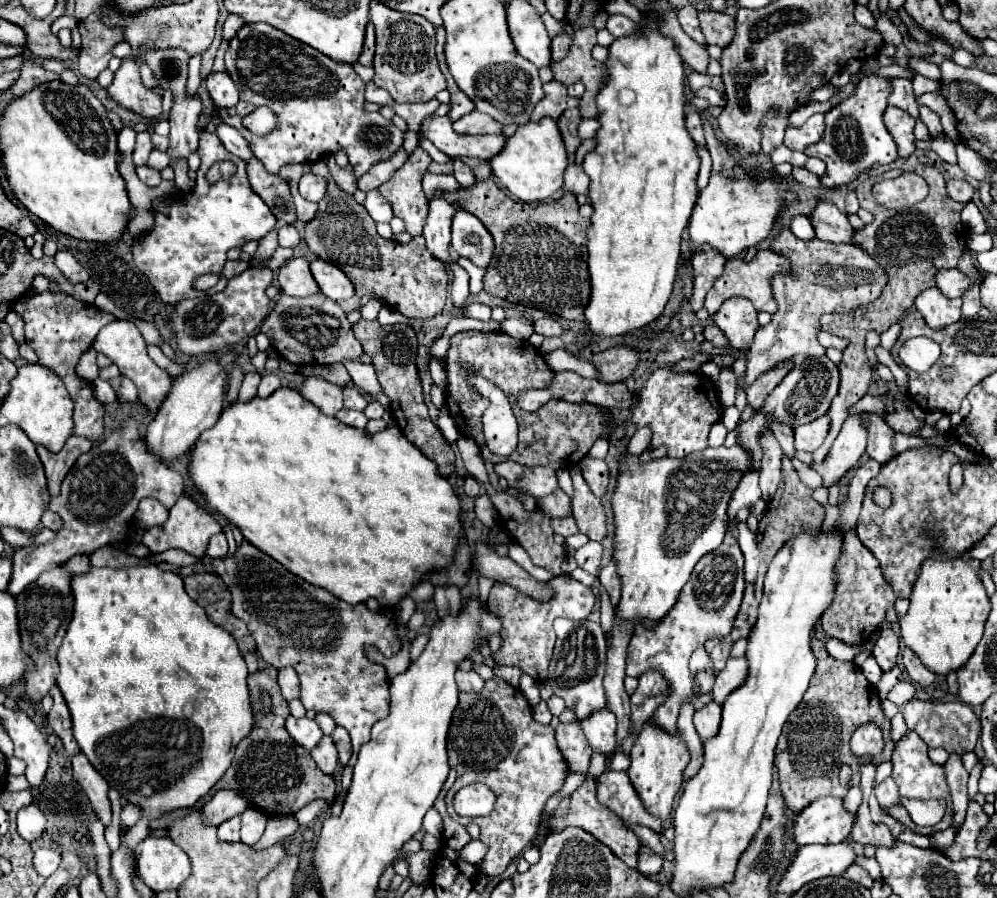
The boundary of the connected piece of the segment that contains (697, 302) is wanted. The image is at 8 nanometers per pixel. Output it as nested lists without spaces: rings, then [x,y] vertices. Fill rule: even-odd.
[[[704,246],[702,252],[692,256],[692,274],[694,274],[694,288],[692,298],[688,300],[688,306],[692,312],[700,310],[704,306],[706,292],[712,288],[712,282],[722,274],[726,258],[722,258],[716,250],[710,246]]]

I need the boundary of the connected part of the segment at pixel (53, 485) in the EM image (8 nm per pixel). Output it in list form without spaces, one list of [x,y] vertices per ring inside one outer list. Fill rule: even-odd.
[[[70,436],[58,454],[52,454],[44,446],[38,446],[38,456],[40,456],[44,470],[46,470],[50,496],[60,494],[60,484],[62,484],[64,476],[68,474],[72,464],[78,460],[78,456],[88,452],[90,448],[92,448],[92,442],[88,442],[86,438],[76,438],[76,436]]]

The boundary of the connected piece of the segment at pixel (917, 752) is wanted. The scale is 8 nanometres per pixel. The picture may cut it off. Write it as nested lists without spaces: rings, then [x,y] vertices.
[[[910,730],[896,742],[896,748],[894,748],[894,754],[892,754],[892,778],[896,780],[898,788],[900,788],[900,796],[904,798],[918,798],[918,800],[930,800],[930,798],[942,798],[946,802],[946,812],[944,812],[944,818],[932,826],[932,828],[922,828],[922,826],[916,826],[908,814],[908,810],[898,804],[898,806],[892,806],[888,808],[886,812],[900,820],[904,826],[908,826],[910,830],[918,832],[918,834],[934,834],[938,830],[946,830],[950,824],[952,824],[952,800],[950,800],[950,790],[948,790],[948,784],[946,784],[946,776],[944,776],[944,768],[940,764],[934,764],[930,758],[928,758],[928,746],[924,746],[924,742],[920,742],[920,736],[918,734],[912,734]]]

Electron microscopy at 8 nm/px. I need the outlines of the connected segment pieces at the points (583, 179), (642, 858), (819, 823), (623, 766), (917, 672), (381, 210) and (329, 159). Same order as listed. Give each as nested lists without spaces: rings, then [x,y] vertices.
[[[570,164],[564,172],[564,186],[562,190],[564,192],[572,192],[572,194],[588,194],[588,184],[590,184],[590,178],[584,174],[582,166],[580,164]]]
[[[642,846],[640,848],[640,854],[638,854],[638,870],[644,874],[644,876],[654,876],[660,872],[662,868],[662,862],[664,858],[654,854],[652,850],[648,850],[648,846]]]
[[[822,796],[794,816],[796,844],[836,844],[850,836],[856,814],[842,808],[840,798]]]
[[[616,751],[611,758],[610,767],[616,771],[627,771],[630,766],[630,756],[622,751]]]
[[[908,648],[902,650],[902,664],[904,664],[906,672],[910,674],[910,680],[920,686],[930,686],[936,678],[936,674],[932,674],[932,670],[928,670],[920,662],[920,658],[916,658],[916,654],[912,654],[912,650],[908,650]]]
[[[370,190],[368,194],[366,194],[366,202],[364,202],[364,208],[368,210],[368,214],[380,224],[380,222],[390,222],[392,218],[394,218],[394,214],[392,214],[392,206],[388,206],[388,202],[382,198],[382,194],[380,192],[376,192],[376,190]]]
[[[326,156],[326,164],[330,168],[330,174],[334,178],[334,182],[348,194],[354,194],[356,192],[356,176],[352,174],[352,168],[350,164],[340,168],[336,162],[334,162],[334,156]]]

